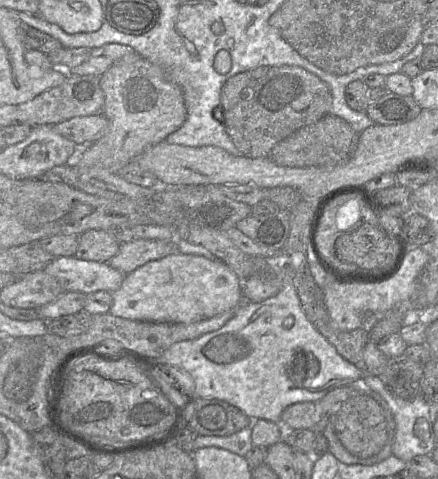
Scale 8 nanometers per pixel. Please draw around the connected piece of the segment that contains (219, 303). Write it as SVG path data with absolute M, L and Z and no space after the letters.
M179 252L150 261L127 274L120 288L112 295L110 314L130 320L159 323L193 323L236 309L242 304L241 281L225 263Z

